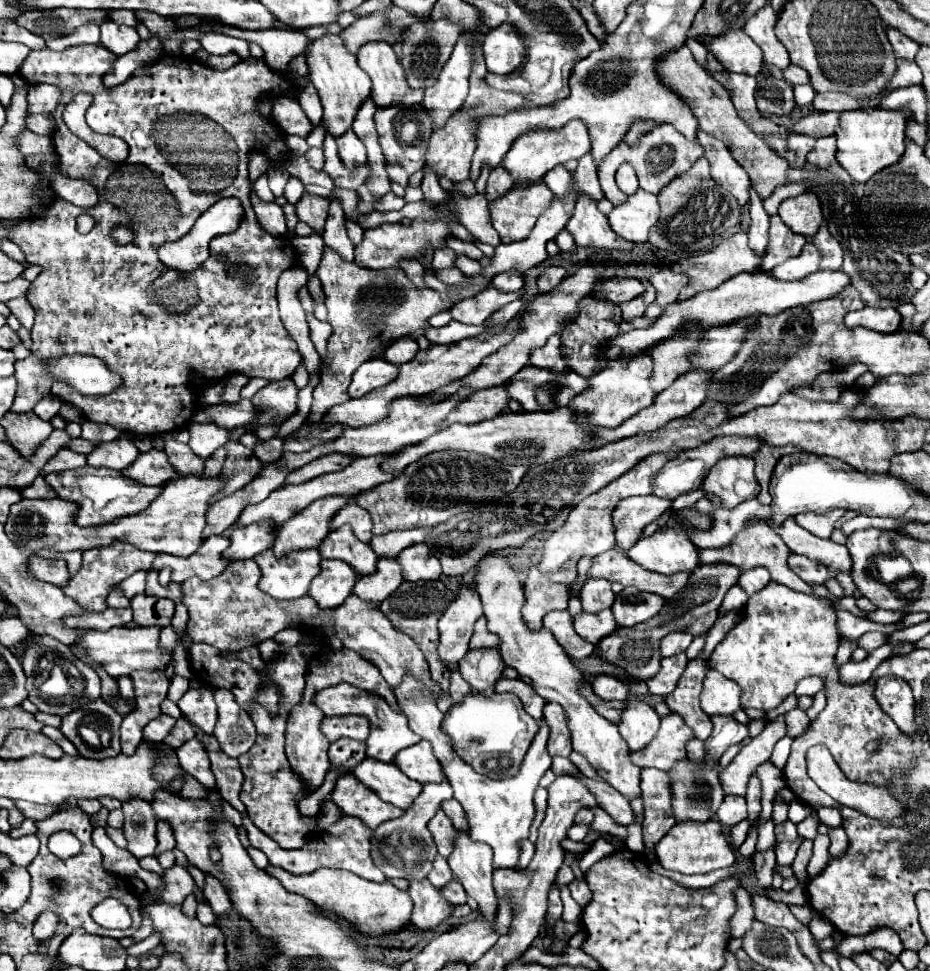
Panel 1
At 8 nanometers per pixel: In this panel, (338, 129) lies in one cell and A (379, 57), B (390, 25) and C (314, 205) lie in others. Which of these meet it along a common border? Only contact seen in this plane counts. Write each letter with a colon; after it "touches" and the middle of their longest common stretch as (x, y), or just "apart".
A: touches (366, 74)
B: touches (345, 46)
C: apart

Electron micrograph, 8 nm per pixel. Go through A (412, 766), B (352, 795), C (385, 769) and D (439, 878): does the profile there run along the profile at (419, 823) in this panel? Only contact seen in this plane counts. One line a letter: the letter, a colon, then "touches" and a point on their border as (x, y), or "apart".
A: touches (435, 782)
B: touches (389, 820)
C: touches (416, 799)
D: touches (432, 866)

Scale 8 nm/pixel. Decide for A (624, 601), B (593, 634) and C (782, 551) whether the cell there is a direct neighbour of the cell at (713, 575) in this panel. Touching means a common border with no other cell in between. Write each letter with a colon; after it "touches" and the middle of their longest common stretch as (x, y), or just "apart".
A: touches (643, 620)
B: touches (607, 636)
C: touches (724, 562)

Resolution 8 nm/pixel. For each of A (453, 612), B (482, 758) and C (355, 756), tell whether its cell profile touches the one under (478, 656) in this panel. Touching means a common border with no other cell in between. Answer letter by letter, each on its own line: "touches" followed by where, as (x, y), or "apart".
A: touches (462, 658)
B: touches (482, 691)
C: apart

